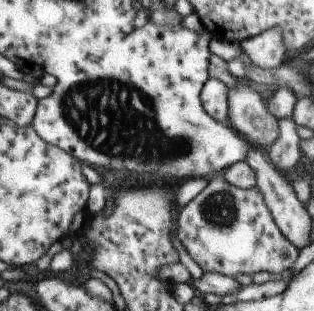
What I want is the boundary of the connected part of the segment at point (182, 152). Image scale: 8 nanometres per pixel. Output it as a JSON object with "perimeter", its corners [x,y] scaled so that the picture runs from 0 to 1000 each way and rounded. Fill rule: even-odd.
{"perimeter":[[[465,74],[449,90],[414,100],[379,138],[318,177],[318,186],[277,199],[268,219],[178,254],[172,277],[159,280],[159,302],[118,322],[96,405],[127,450],[194,476],[210,495],[226,495],[242,514],[252,514],[258,527],[290,537],[338,537],[350,553],[408,553],[408,559],[433,559],[433,566],[484,559],[484,566],[503,566],[561,598],[589,585],[599,572],[666,576],[682,559],[710,550],[723,534],[758,518],[777,518],[783,495],[793,495],[793,502],[815,492],[834,495],[834,479],[799,466],[783,444],[752,431],[752,421],[739,418],[726,395],[688,392],[682,379],[669,379],[650,360],[650,344],[637,328],[637,289],[662,251],[662,186],[672,174],[662,141],[669,141],[669,129],[662,129],[656,109],[631,109],[624,100],[586,87],[535,96],[522,84]]]}

